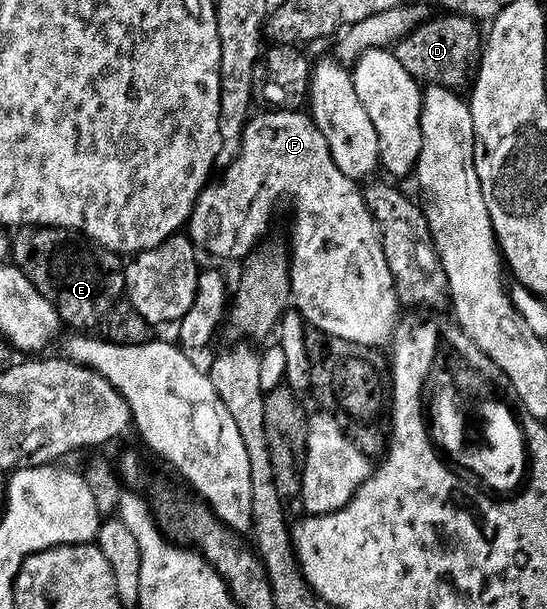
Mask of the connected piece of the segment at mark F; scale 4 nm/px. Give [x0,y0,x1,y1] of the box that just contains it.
[186,108,402,348]

